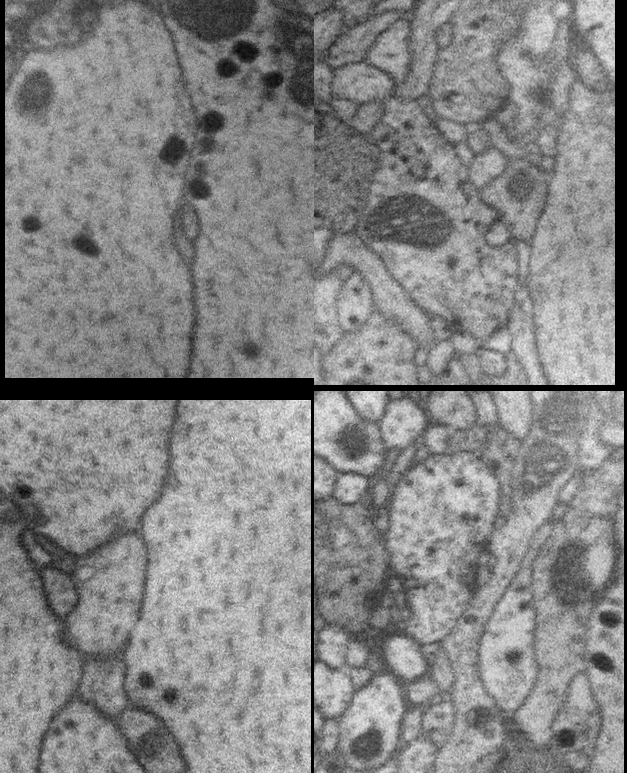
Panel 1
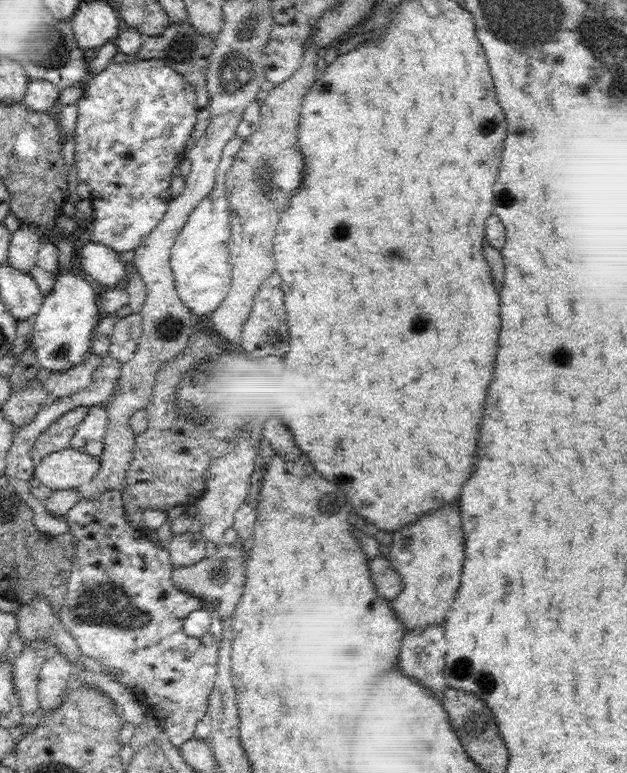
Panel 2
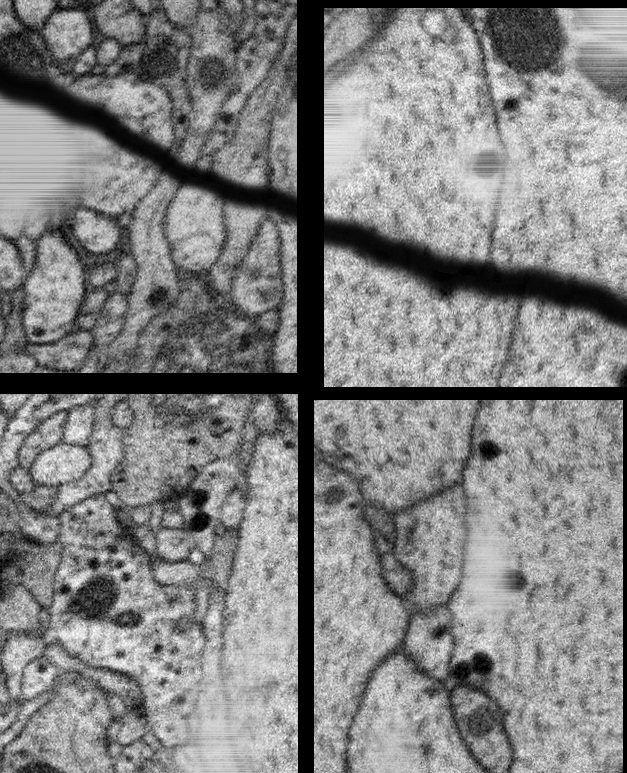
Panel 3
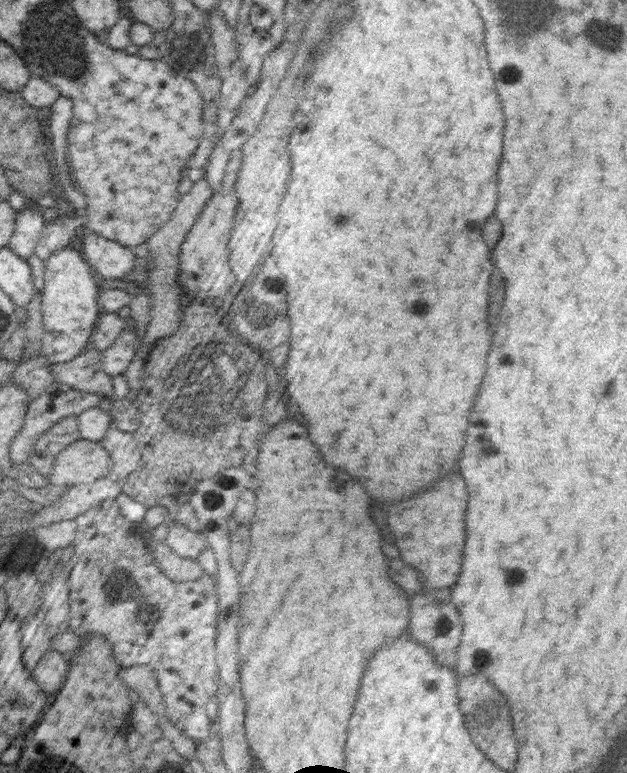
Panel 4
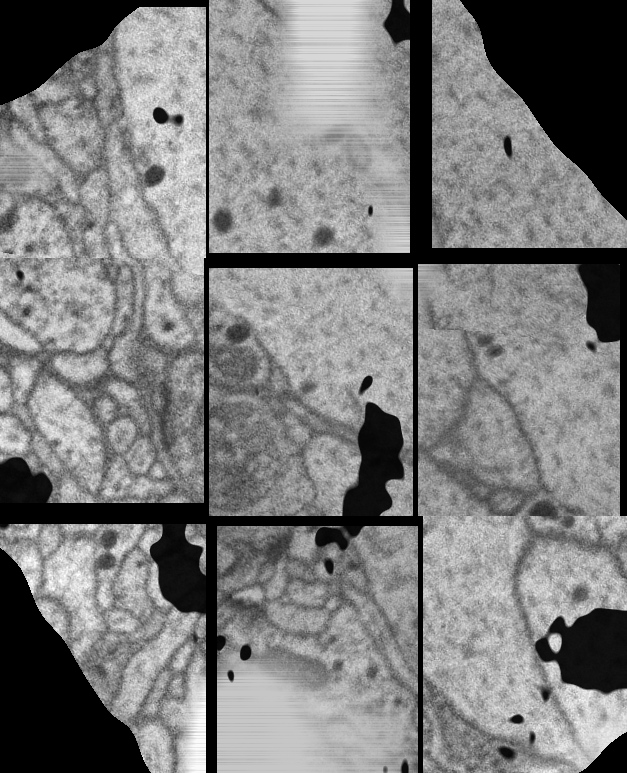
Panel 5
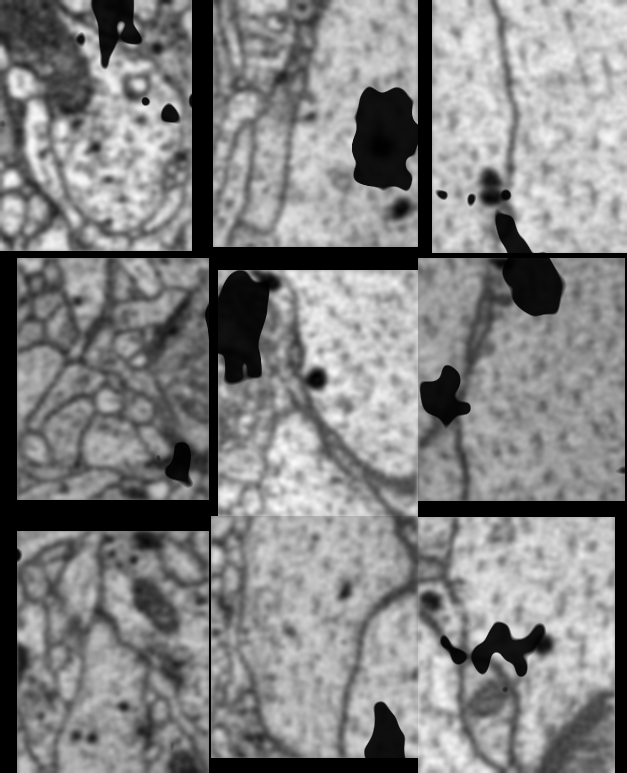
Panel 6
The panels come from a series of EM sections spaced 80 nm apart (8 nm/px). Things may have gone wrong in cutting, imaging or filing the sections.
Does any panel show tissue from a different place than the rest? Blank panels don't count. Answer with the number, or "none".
none

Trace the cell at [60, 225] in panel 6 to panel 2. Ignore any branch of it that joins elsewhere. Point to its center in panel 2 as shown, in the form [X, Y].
[63, 330]

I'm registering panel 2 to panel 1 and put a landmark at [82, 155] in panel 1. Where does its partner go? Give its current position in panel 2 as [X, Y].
[391, 164]

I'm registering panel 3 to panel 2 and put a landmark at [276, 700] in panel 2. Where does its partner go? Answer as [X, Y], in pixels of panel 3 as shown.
[262, 700]

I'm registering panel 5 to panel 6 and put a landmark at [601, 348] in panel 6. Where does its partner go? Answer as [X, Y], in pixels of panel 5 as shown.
[547, 202]

